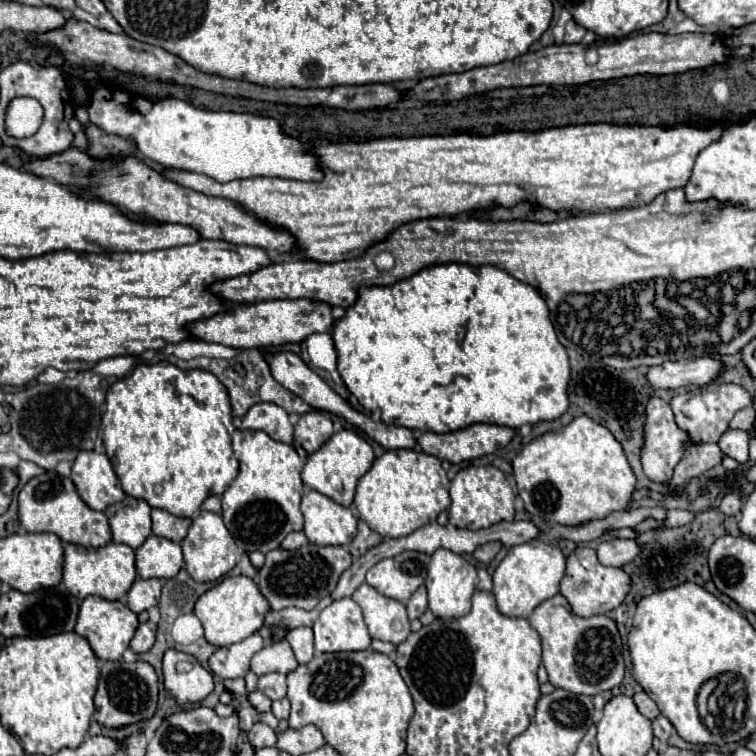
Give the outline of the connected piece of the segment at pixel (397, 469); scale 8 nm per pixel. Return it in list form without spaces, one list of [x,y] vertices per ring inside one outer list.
[[[396,449],[378,457],[360,477],[354,505],[360,519],[382,537],[404,537],[418,527],[436,521],[436,517],[450,505],[448,487],[450,481],[438,457],[414,449]]]

